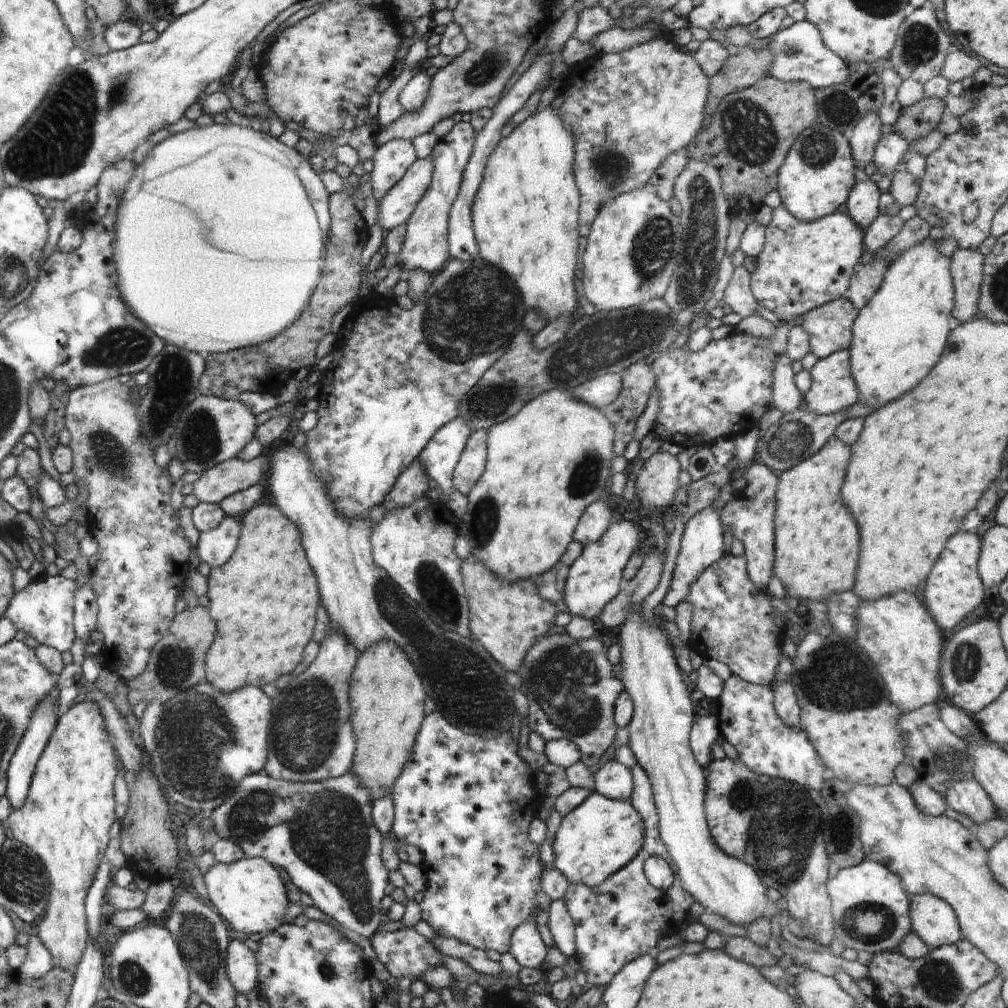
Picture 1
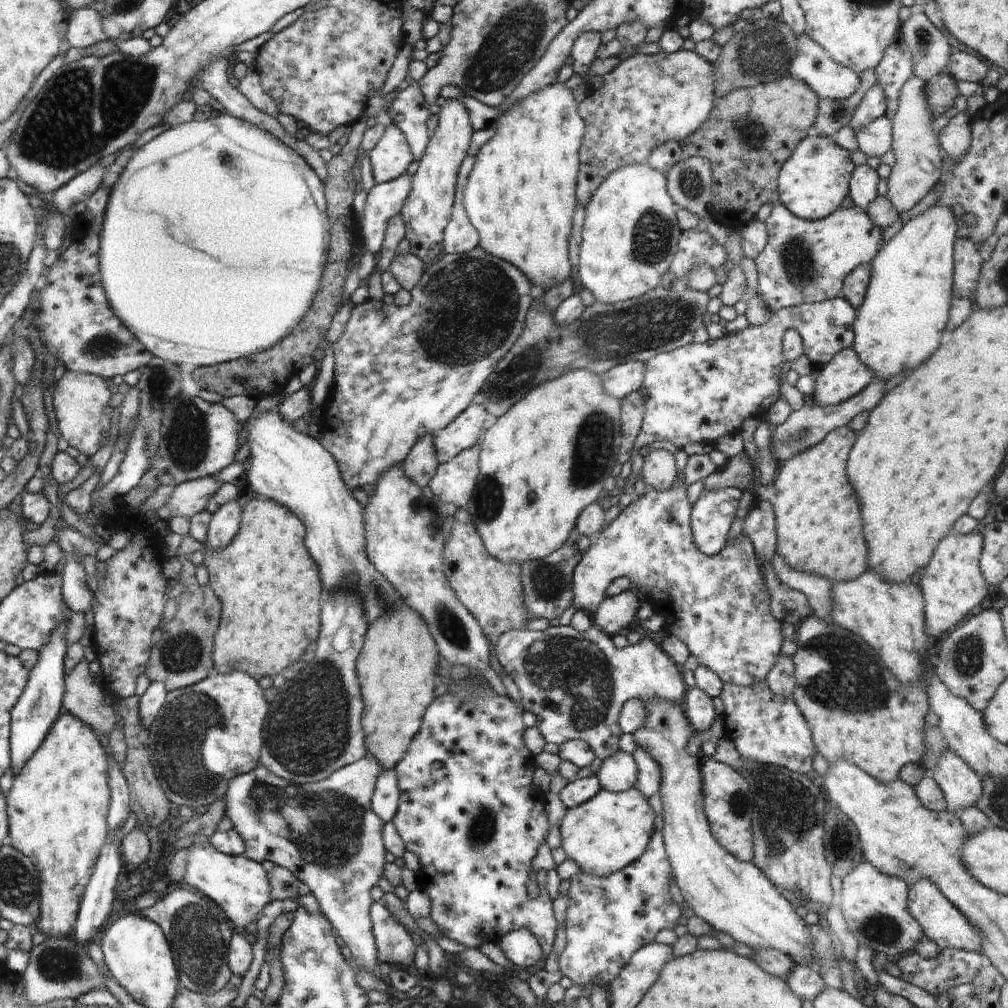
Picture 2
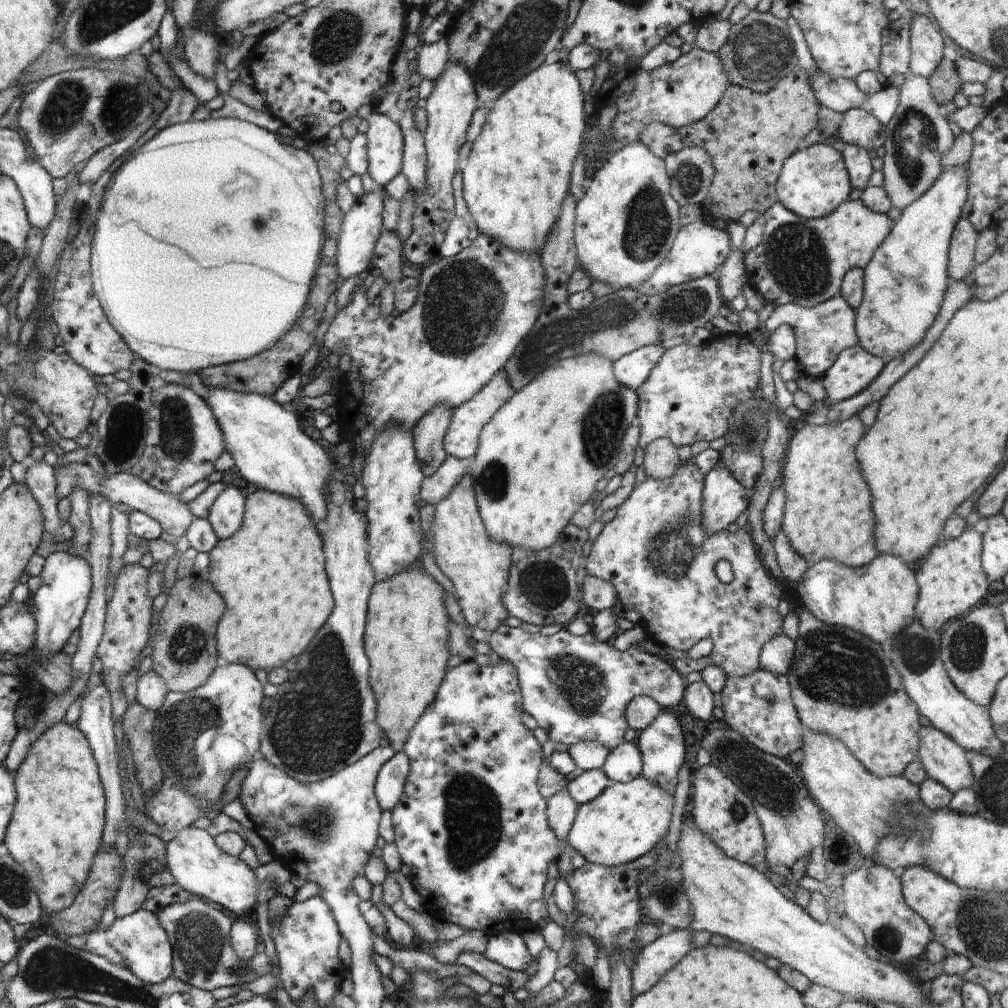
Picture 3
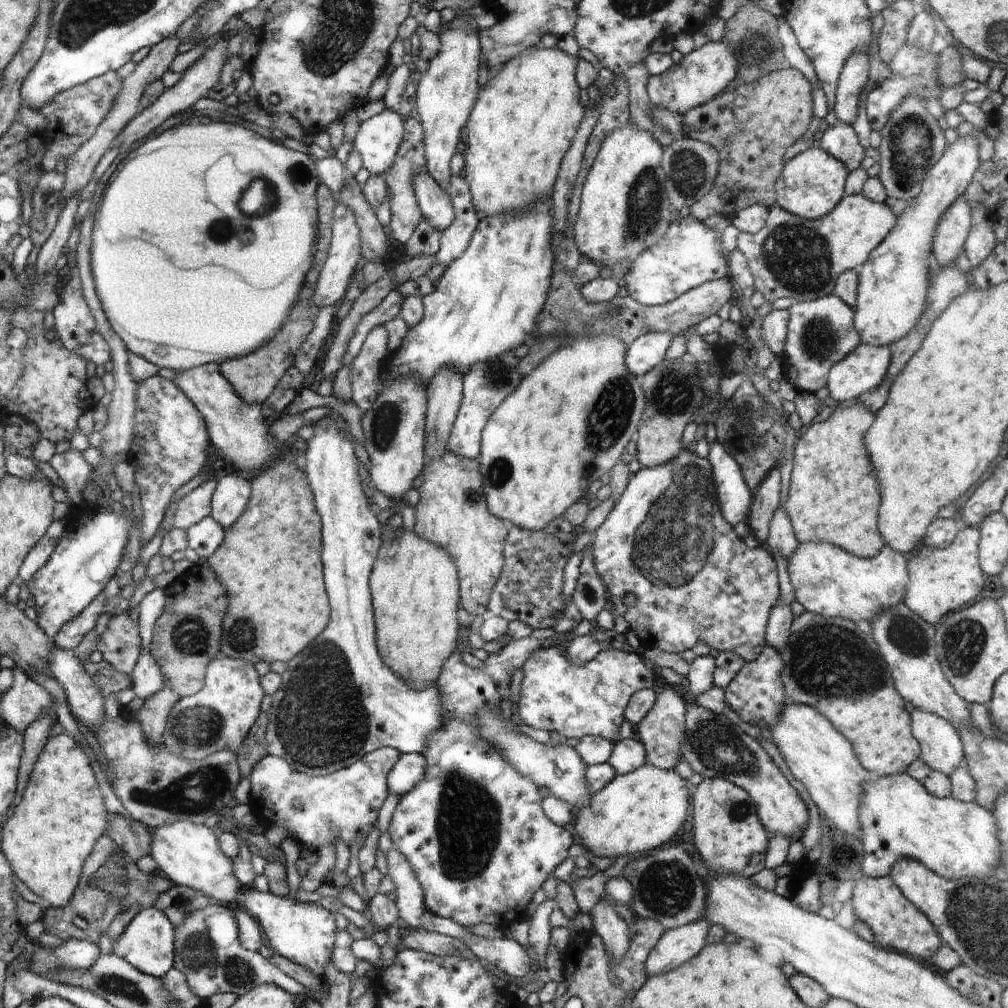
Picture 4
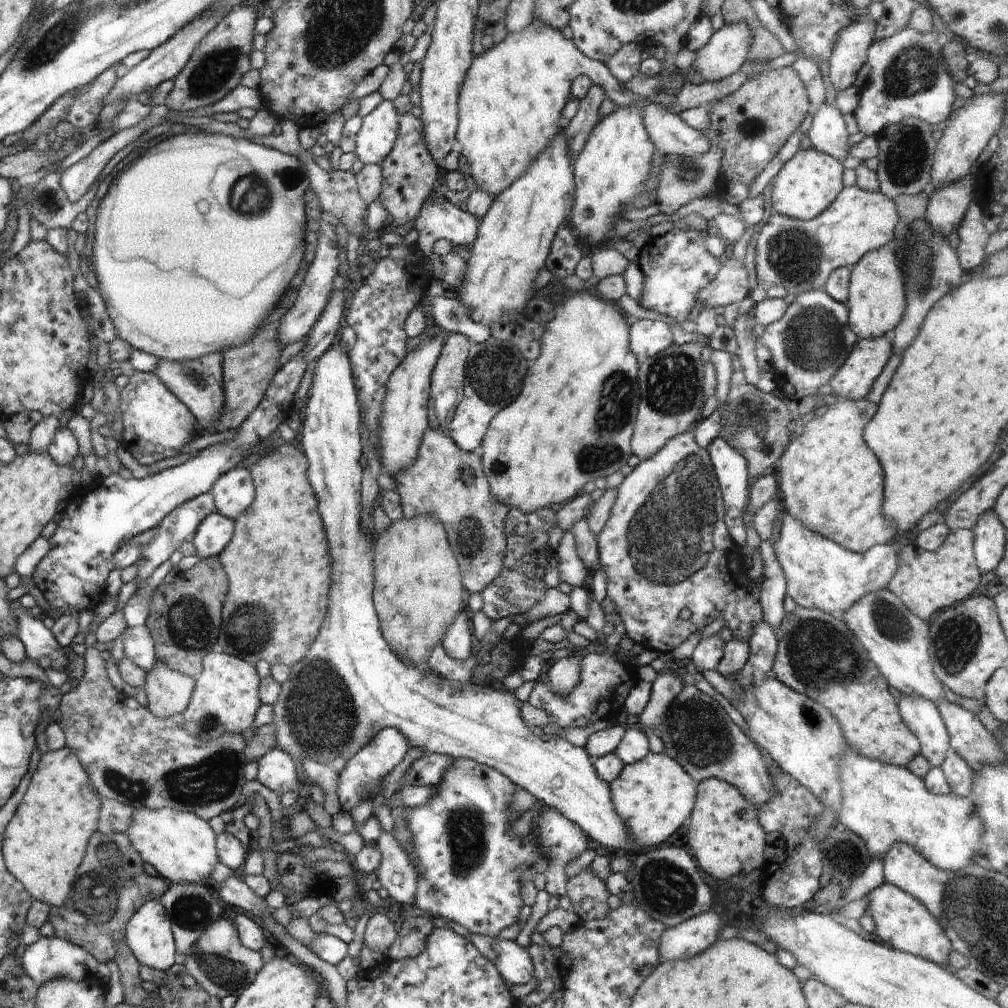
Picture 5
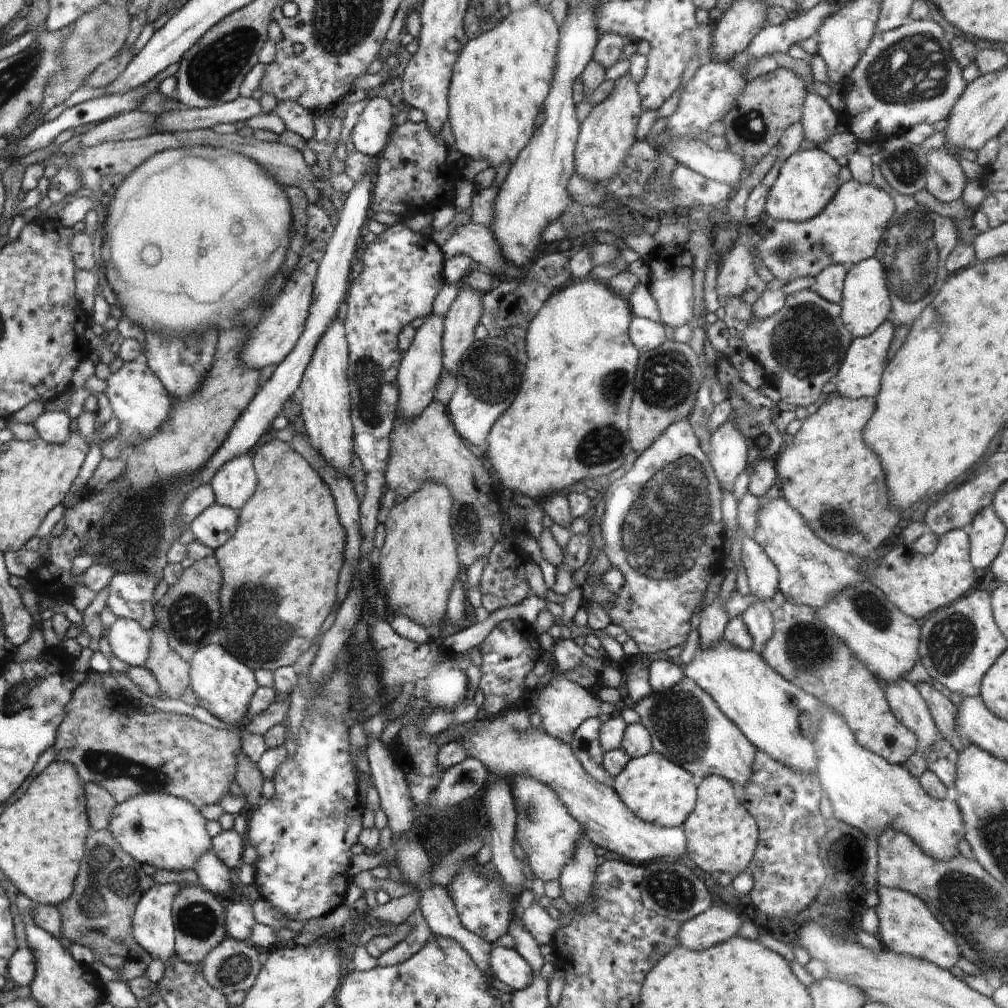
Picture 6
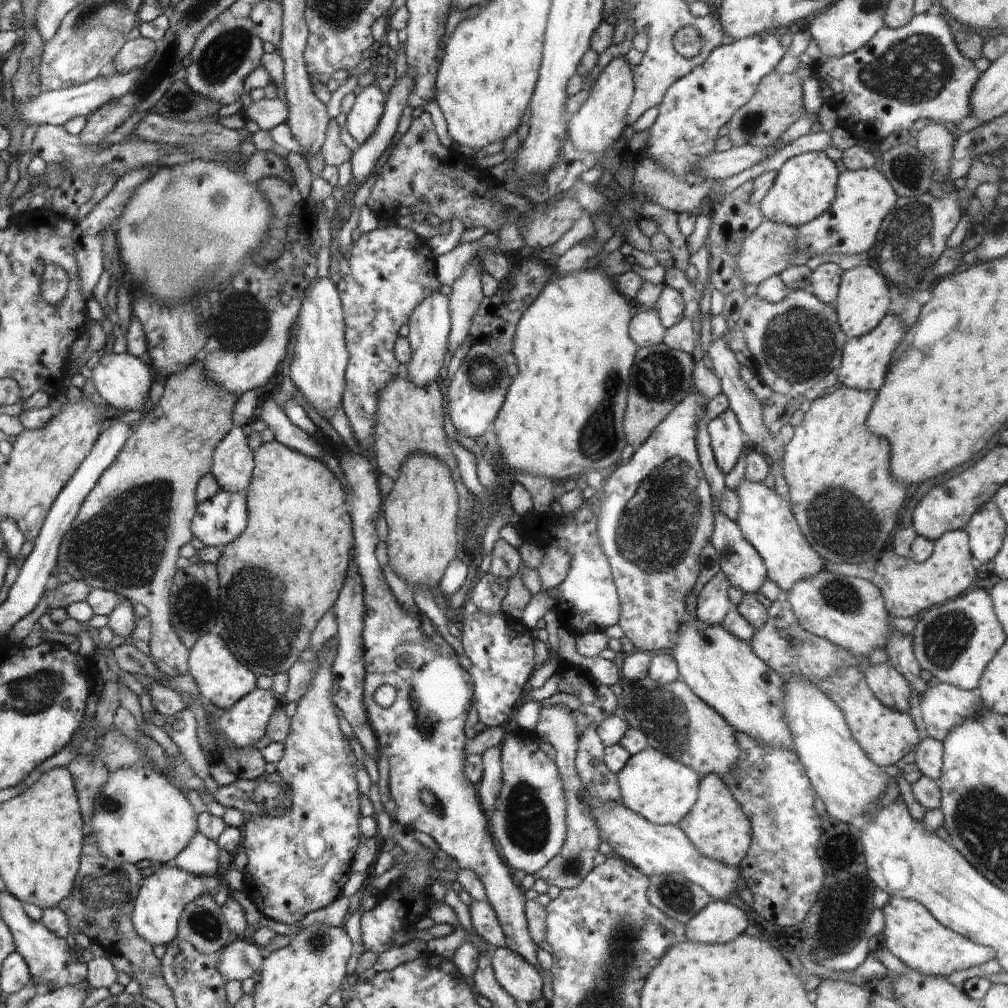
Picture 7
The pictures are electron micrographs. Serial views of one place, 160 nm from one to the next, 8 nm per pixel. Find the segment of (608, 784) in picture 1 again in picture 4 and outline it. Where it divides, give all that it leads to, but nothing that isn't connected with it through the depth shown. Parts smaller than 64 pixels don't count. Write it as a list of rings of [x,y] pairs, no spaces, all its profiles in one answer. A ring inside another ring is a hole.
[[[635,735],[629,739],[622,739],[614,744],[607,763],[612,766],[616,775],[631,773],[647,764],[644,745]]]

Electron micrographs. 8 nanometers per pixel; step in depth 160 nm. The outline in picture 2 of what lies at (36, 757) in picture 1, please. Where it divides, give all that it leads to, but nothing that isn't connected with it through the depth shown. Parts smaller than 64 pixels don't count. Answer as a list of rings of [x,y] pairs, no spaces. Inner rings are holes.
[[[70,613],[51,634],[48,644],[39,652],[34,668],[29,668],[29,682],[21,698],[12,710],[12,766],[15,776],[25,766],[26,761],[41,747],[53,724],[60,718],[60,708],[65,698],[65,655],[68,652],[64,638]]]

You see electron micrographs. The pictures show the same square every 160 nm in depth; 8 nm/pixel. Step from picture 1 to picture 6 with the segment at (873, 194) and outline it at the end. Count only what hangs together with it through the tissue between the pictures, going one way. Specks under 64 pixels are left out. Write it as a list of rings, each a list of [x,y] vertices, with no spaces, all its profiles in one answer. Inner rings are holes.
[[[808,91],[802,106],[801,123],[805,138],[814,143],[814,147],[824,146],[828,138],[834,136],[839,119],[827,100],[814,91]]]

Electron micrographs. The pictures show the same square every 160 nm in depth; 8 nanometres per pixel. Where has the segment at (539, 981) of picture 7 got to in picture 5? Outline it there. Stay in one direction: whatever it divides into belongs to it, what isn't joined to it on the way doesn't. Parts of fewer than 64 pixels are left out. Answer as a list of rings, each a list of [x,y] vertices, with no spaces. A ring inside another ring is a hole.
[[[470,933],[467,938],[500,972],[509,984],[526,984],[532,980],[534,967],[526,948],[516,941]]]

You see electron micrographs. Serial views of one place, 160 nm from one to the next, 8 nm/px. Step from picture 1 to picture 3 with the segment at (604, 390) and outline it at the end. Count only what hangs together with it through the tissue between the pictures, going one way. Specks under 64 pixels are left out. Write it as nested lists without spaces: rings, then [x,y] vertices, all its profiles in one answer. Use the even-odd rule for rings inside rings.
[[[656,344],[647,345],[614,362],[614,376],[618,384],[628,386],[632,390],[640,391],[644,382],[648,380],[650,371],[662,358],[665,349]]]

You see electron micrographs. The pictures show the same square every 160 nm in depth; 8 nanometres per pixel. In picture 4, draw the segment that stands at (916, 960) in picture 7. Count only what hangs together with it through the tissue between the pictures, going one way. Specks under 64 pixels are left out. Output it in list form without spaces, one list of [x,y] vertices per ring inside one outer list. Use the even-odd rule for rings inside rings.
[[[862,875],[854,881],[850,900],[858,920],[866,923],[875,938],[876,945],[921,960],[931,958],[942,944],[935,926],[928,917],[910,902],[895,885],[889,875],[867,877]]]

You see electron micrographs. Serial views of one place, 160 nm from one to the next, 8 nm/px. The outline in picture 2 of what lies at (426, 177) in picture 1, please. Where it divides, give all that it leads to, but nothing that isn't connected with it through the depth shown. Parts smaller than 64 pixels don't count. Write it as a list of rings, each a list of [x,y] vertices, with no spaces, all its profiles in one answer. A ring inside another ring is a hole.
[[[404,173],[390,182],[375,183],[367,194],[364,219],[358,224],[362,248],[375,254],[380,250],[390,219],[401,214],[410,194],[412,177]]]

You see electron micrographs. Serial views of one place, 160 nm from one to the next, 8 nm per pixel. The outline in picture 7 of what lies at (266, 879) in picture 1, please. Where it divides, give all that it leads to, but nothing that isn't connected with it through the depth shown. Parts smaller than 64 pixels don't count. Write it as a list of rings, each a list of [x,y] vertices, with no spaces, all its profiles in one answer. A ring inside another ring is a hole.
[[[153,764],[120,768],[108,772],[106,786],[94,798],[91,835],[96,838],[100,852],[118,865],[136,864],[143,860],[149,860],[156,865],[175,863],[177,857],[189,847],[198,830],[194,810],[185,794],[162,772],[158,772]]]

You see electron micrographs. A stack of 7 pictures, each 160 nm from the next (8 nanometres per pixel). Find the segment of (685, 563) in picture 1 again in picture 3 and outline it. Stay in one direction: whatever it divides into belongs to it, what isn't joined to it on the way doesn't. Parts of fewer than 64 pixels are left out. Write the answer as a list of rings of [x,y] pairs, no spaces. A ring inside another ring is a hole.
[[[721,461],[717,463],[705,475],[702,528],[710,534],[727,532],[728,526],[748,509],[752,494],[742,487]]]

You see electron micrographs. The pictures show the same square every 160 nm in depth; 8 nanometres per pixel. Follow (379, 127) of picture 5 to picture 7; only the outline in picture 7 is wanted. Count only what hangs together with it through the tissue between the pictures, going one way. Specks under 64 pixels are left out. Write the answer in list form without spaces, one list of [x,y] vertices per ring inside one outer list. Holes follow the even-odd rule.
[[[375,85],[366,86],[356,95],[354,105],[346,115],[346,128],[360,146],[374,133],[384,112],[386,97]]]

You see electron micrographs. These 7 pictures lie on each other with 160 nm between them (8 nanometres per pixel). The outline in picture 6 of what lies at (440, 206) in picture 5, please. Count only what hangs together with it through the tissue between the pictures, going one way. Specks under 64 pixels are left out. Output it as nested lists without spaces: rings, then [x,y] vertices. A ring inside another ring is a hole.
[[[472,222],[454,230],[440,250],[446,260],[456,254],[463,254],[470,260],[476,260],[482,270],[493,274],[504,264],[504,256],[494,232],[486,226]]]

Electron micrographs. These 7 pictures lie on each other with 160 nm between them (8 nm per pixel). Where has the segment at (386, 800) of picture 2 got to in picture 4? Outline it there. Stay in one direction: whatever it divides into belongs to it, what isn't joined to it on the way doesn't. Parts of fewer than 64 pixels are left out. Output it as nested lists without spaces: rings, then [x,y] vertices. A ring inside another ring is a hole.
[[[403,753],[394,763],[387,776],[390,794],[399,797],[411,791],[423,777],[425,769],[424,757],[418,753]]]

